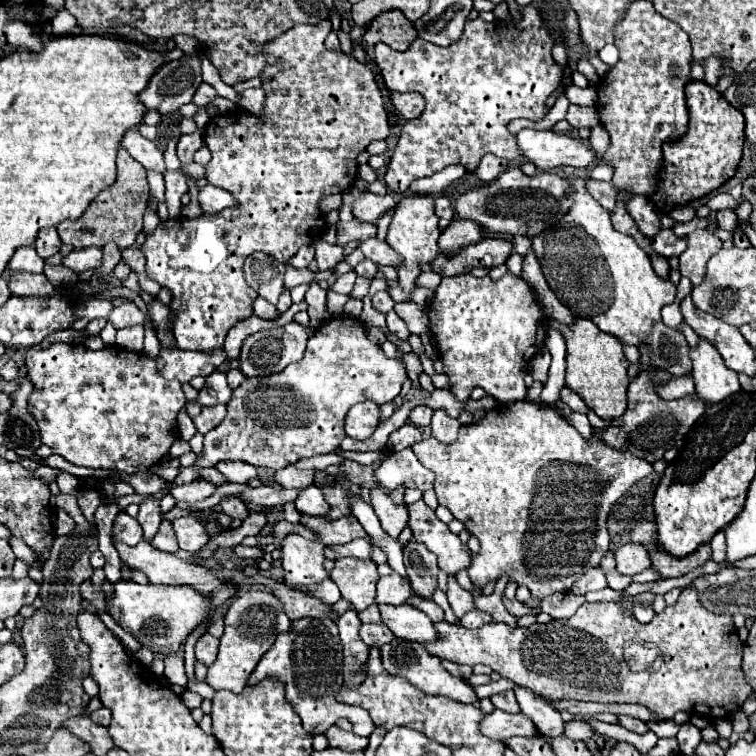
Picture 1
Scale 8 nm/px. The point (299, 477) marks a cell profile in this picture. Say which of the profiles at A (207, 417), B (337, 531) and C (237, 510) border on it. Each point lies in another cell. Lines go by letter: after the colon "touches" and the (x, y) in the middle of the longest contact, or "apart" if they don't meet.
A: apart
B: apart
C: apart

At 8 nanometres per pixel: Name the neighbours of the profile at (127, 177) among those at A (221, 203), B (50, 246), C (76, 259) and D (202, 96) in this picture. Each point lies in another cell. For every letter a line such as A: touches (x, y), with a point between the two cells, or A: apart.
A: apart
B: touches (58, 235)
C: touches (87, 247)
D: apart

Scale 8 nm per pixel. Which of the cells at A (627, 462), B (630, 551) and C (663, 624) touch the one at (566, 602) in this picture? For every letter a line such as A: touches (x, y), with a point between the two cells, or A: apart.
A: touches (554, 594)
B: apart
C: touches (570, 616)

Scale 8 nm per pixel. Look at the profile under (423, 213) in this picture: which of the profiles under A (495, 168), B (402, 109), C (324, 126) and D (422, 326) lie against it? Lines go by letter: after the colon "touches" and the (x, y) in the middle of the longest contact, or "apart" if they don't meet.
A: apart
B: apart
C: apart
D: touches (402, 300)

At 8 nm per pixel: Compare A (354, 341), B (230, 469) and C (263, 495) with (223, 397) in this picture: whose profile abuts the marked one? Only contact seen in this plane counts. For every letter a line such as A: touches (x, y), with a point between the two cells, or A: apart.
A: touches (230, 398)
B: apart
C: apart

